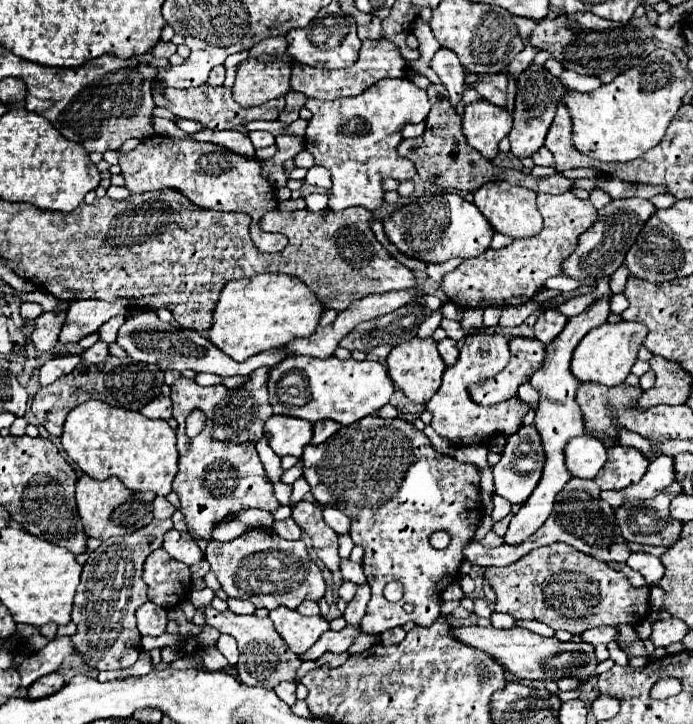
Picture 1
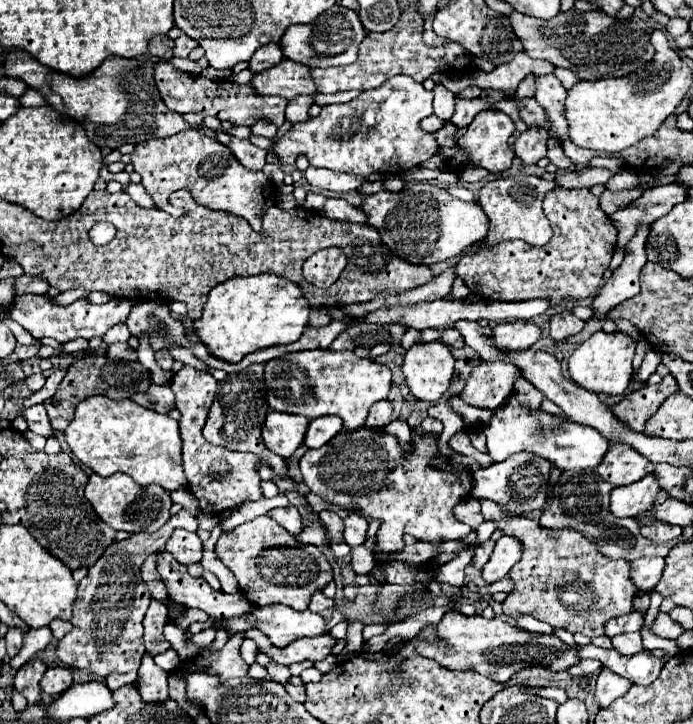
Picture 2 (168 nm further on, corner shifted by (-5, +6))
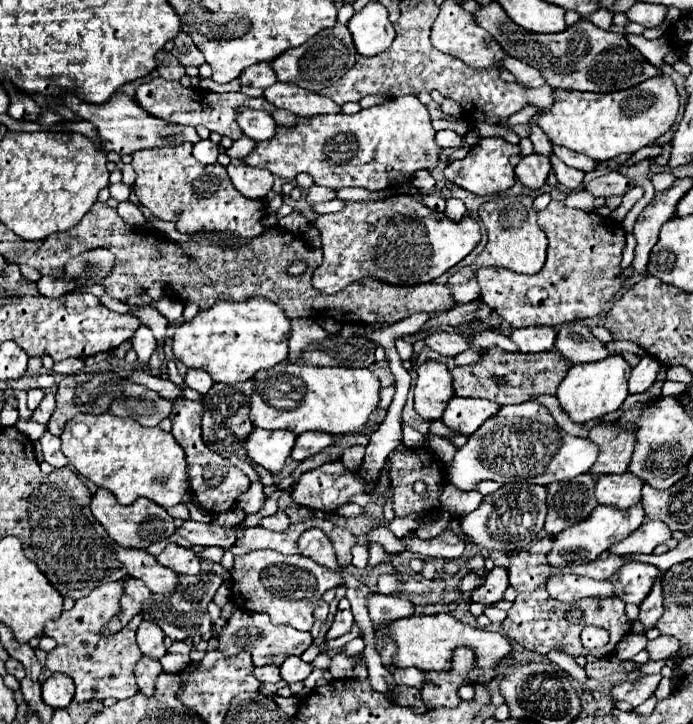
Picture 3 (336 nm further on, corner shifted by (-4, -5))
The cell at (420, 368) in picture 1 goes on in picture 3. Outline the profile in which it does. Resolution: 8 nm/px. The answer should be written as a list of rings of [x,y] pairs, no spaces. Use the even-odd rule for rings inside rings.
[[[423,362],[417,368],[417,384],[415,384],[415,412],[423,420],[439,420],[445,412],[447,402],[455,396],[453,378],[445,364],[441,362]]]

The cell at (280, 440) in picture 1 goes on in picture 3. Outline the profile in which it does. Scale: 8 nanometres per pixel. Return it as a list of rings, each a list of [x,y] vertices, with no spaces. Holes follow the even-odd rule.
[[[255,428],[247,436],[245,452],[251,460],[267,468],[271,474],[279,474],[295,444],[295,434],[287,430],[259,430]]]

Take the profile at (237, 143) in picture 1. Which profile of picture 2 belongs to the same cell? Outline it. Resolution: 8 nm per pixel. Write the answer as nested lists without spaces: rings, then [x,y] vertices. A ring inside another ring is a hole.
[[[216,131],[216,139],[222,143],[222,145],[228,145],[232,149],[232,153],[236,155],[236,159],[252,169],[252,171],[260,171],[266,163],[266,153],[264,149],[258,149],[256,145],[252,145],[248,139],[238,139],[234,135],[228,135],[226,131]]]

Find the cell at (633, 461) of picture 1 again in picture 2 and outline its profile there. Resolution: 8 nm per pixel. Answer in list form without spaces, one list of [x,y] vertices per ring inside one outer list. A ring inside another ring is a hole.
[[[614,443],[608,449],[604,461],[598,465],[600,477],[608,481],[612,487],[630,485],[634,481],[640,481],[652,471],[654,471],[654,463],[642,457],[636,449],[620,443]]]

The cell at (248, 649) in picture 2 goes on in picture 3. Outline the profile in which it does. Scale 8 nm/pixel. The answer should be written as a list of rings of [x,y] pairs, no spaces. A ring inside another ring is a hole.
[[[263,666],[263,668],[255,668],[255,676],[259,682],[279,682],[279,668],[277,666]]]

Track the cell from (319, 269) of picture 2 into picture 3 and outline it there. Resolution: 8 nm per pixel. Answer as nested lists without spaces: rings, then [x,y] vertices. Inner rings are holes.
[[[395,194],[385,200],[347,202],[341,212],[319,216],[311,224],[321,234],[325,256],[323,264],[313,272],[313,286],[323,294],[337,294],[363,278],[375,278],[395,286],[433,282],[459,264],[481,240],[479,224],[471,216],[453,222],[443,212],[427,208],[409,194]]]

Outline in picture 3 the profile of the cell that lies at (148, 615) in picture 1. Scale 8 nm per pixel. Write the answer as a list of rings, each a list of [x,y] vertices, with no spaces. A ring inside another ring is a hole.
[[[141,622],[139,628],[137,628],[137,644],[141,648],[141,652],[145,656],[151,656],[151,658],[161,658],[167,648],[163,644],[163,630],[157,626],[157,624],[151,624],[151,622]]]

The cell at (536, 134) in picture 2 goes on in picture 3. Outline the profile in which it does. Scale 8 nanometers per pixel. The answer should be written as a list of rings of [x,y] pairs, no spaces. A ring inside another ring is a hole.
[[[529,154],[529,156],[523,156],[523,160],[515,166],[515,176],[523,186],[537,190],[547,182],[549,170],[551,170],[551,164],[547,164],[543,156]]]

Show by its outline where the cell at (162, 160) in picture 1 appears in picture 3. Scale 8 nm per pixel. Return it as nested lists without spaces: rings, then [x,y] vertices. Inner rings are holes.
[[[183,142],[179,146],[167,146],[167,148],[151,148],[151,150],[139,150],[133,154],[133,170],[137,172],[137,180],[133,184],[135,196],[139,198],[139,202],[149,208],[159,220],[171,222],[175,212],[181,210],[181,216],[177,220],[177,230],[185,232],[185,234],[195,234],[195,232],[231,232],[237,234],[241,238],[255,238],[259,234],[265,232],[265,228],[261,226],[261,218],[265,216],[265,206],[261,200],[247,200],[245,196],[241,196],[235,186],[231,184],[227,170],[219,164],[209,164],[203,166],[201,162],[197,162],[191,154],[193,144],[191,142]]]

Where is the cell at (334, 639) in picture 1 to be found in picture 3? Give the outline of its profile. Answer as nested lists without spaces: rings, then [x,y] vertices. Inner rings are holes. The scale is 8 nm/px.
[[[287,658],[281,666],[281,680],[285,680],[287,684],[303,682],[311,672],[313,672],[313,666],[303,662],[301,658]]]

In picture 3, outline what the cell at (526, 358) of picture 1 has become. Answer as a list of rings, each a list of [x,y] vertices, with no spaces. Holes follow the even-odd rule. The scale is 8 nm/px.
[[[453,396],[447,404],[447,410],[445,410],[441,422],[457,434],[471,436],[471,432],[475,432],[497,410],[499,410],[499,406],[491,400]]]

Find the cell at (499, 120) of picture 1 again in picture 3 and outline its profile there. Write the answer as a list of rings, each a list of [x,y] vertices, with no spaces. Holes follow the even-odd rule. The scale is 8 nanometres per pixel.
[[[481,138],[481,142],[469,150],[467,158],[451,162],[443,174],[449,182],[467,192],[473,192],[477,196],[493,196],[505,192],[515,184],[515,172],[513,166],[509,164],[509,158],[513,154],[519,154],[519,146],[513,146],[503,138]]]

